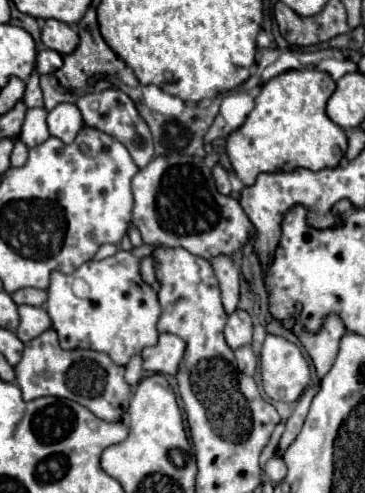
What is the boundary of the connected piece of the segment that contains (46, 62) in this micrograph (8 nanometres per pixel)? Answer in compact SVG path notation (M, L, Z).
M42 50L38 52L38 58L36 58L36 70L40 74L50 74L54 70L58 70L62 66L62 56L56 52L56 50Z

